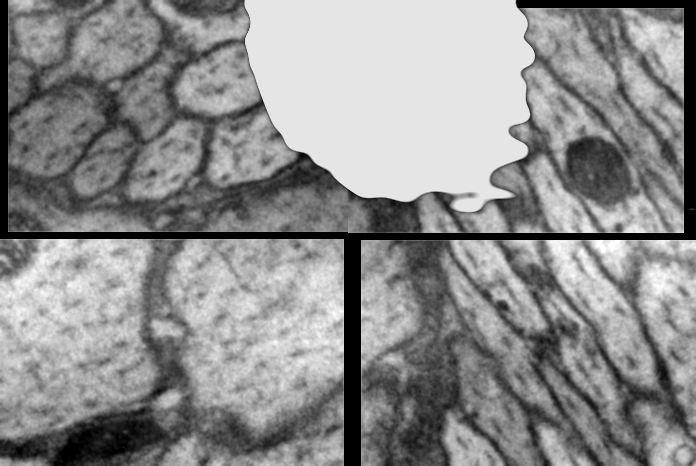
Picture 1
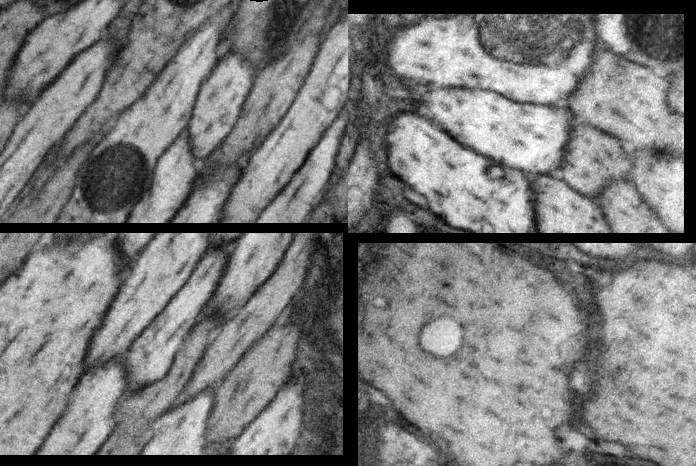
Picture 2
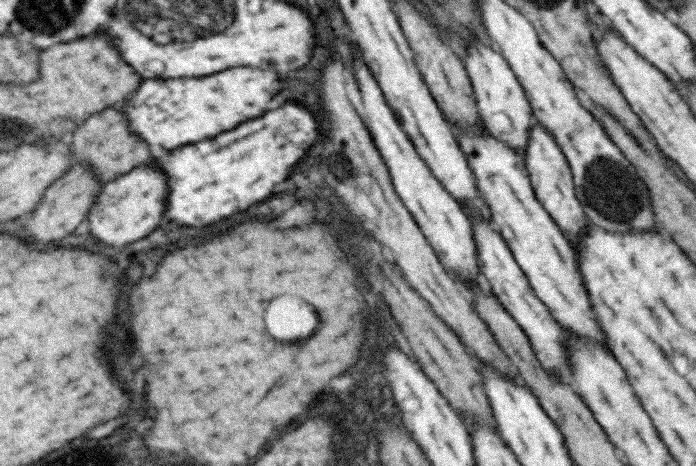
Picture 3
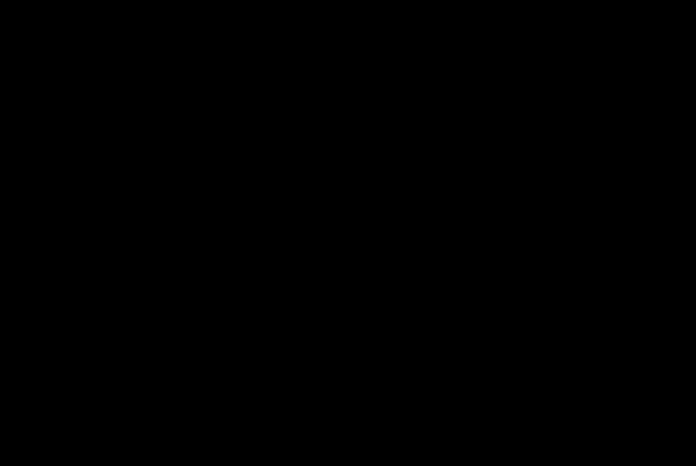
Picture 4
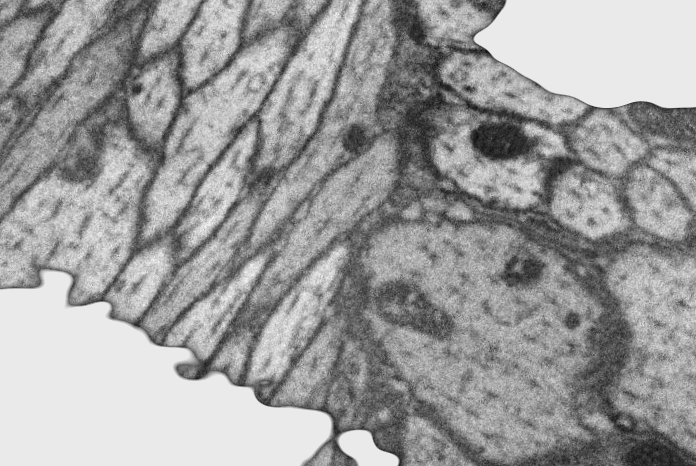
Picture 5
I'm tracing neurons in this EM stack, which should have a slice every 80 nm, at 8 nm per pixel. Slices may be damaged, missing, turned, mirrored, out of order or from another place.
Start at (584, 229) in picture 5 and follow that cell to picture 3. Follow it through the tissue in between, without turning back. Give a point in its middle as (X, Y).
(127, 207)

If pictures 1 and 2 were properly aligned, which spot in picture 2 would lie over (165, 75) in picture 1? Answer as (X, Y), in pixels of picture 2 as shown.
(559, 123)

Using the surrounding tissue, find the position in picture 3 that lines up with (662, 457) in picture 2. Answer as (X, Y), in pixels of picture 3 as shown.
(66, 434)

